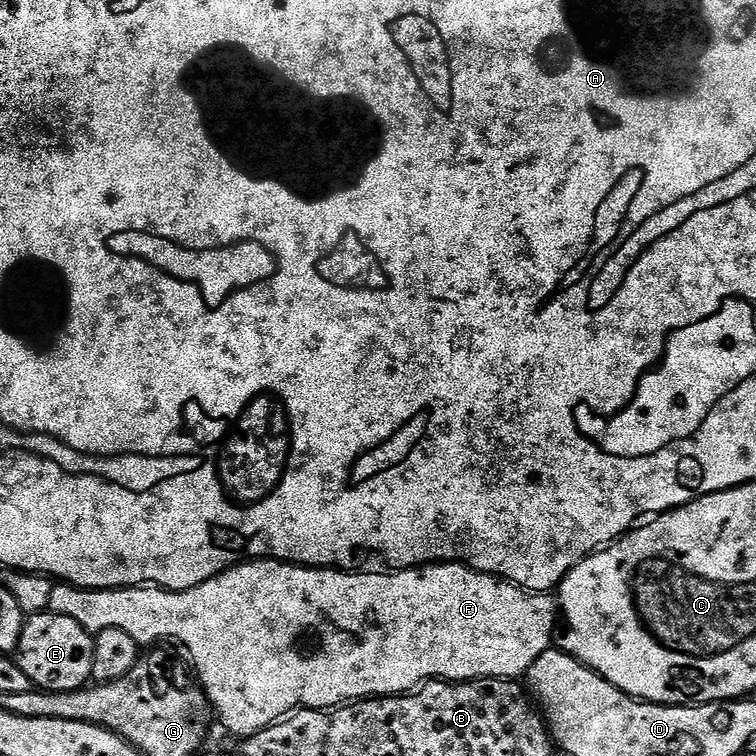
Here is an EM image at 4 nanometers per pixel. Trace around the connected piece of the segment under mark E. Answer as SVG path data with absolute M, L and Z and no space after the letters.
M37 612L24 621L20 635L18 662L37 689L45 692L73 692L92 680L94 670L94 636L74 618L53 612Z

